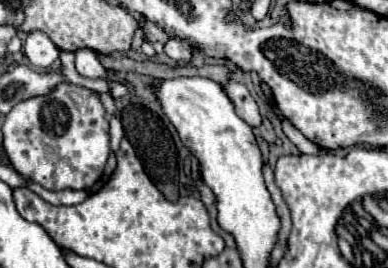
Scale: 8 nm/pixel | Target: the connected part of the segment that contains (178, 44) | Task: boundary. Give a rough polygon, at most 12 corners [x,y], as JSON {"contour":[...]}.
{"contour":[[176,37],[164,43],[164,51],[178,63],[188,63],[190,45]]}

